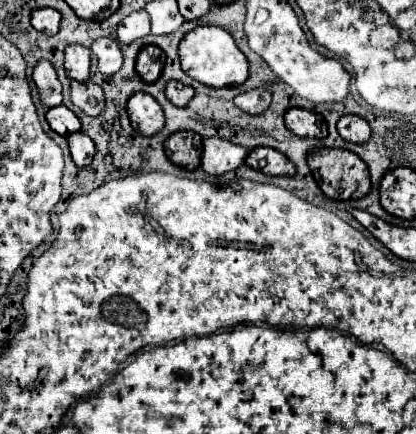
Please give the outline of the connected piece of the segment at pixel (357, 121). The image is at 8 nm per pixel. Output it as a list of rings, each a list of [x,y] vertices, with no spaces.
[[[343,115],[337,121],[339,135],[351,143],[365,143],[371,137],[369,123],[359,115]]]

